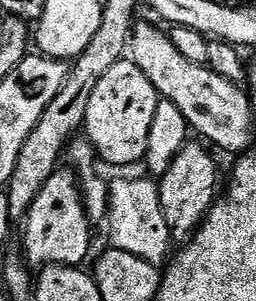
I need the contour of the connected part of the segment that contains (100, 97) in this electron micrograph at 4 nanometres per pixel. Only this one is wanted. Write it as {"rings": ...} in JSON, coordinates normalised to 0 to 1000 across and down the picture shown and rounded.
{"rings":[[[473,199],[383,266],[383,292],[352,319],[352,346],[336,355],[336,399],[328,402],[324,442],[340,468],[355,472],[359,495],[375,502],[379,528],[395,542],[426,538],[438,551],[516,551],[559,542],[570,478],[586,465],[586,412],[602,412],[602,372],[617,359],[629,322],[609,309],[602,279],[512,199]]]}

